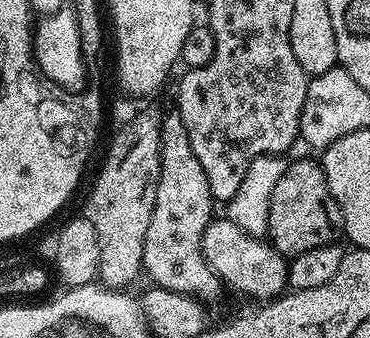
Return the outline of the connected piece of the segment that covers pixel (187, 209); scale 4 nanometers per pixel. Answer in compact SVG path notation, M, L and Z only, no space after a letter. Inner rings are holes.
M178 112L165 113L160 119L160 171L158 172L158 200L154 200L154 216L150 216L150 229L146 231L144 245L145 275L152 277L155 285L173 290L179 294L188 294L191 298L209 300L216 298L222 291L220 277L202 256L202 236L214 217L214 199L210 192L210 184L206 184L206 172L202 172L202 164L198 164L198 156L194 156L194 148L190 148L190 136L186 132L186 124L182 124L182 116Z

